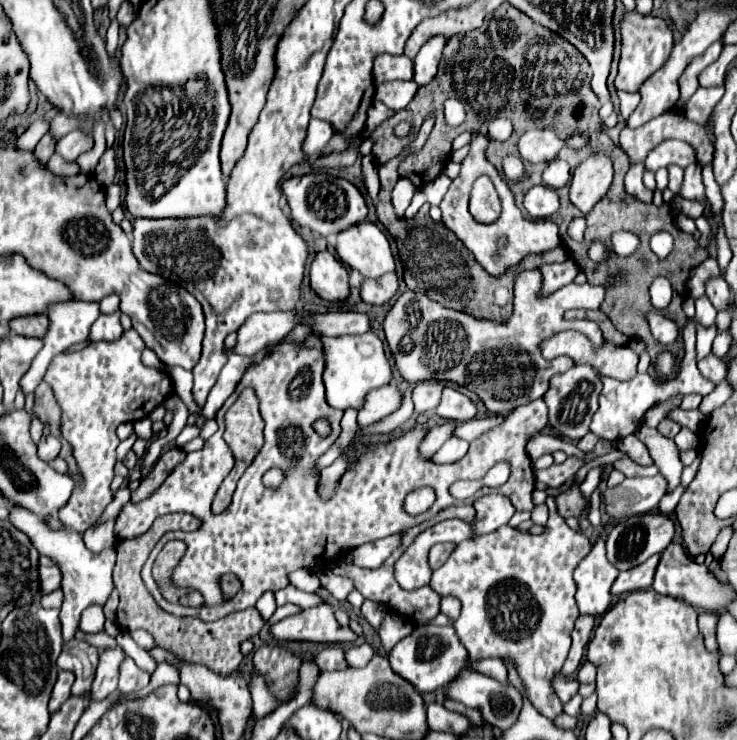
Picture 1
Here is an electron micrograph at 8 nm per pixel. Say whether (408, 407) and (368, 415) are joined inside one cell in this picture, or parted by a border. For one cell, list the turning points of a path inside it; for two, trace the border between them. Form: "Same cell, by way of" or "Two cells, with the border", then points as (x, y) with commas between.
Two cells, with the border (376, 424), (379, 420), (386, 418), (386, 416), (400, 408), (405, 393)

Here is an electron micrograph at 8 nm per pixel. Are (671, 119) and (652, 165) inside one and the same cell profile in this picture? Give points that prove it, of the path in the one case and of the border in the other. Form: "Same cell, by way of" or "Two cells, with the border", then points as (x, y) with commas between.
Two cells, with the border (644, 163), (647, 160), (648, 154), (658, 144), (671, 139), (690, 143), (693, 151), (696, 153), (697, 163)

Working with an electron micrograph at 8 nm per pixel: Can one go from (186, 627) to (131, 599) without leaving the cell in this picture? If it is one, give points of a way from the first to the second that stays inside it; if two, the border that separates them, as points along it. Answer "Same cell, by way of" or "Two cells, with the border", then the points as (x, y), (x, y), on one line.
Same cell, by way of (175, 622)

